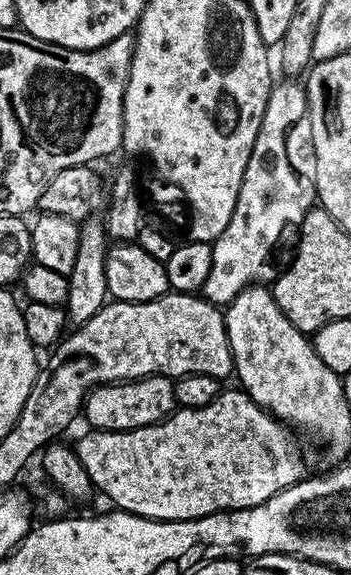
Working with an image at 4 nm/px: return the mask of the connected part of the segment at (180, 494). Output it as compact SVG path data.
M234 388L229 390L228 393L227 390L220 392L213 403L209 403L200 409L176 408L171 416L164 417L155 425L146 425L140 429L97 429L87 431L87 434L79 442L74 442L73 448L75 454L81 459L85 471L89 471L92 486L98 492L100 489L115 504L112 506L124 513L132 513L138 517L148 517L154 521L188 521L189 519L204 517L210 513L222 513L225 509L257 507L257 503L265 503L265 499L277 495L285 487L289 487L297 481L302 481L305 476L303 457L299 454L294 439L291 438L293 436L292 430L283 422L278 421L276 417L272 417L267 410L261 408L248 393L243 392L242 388Z

